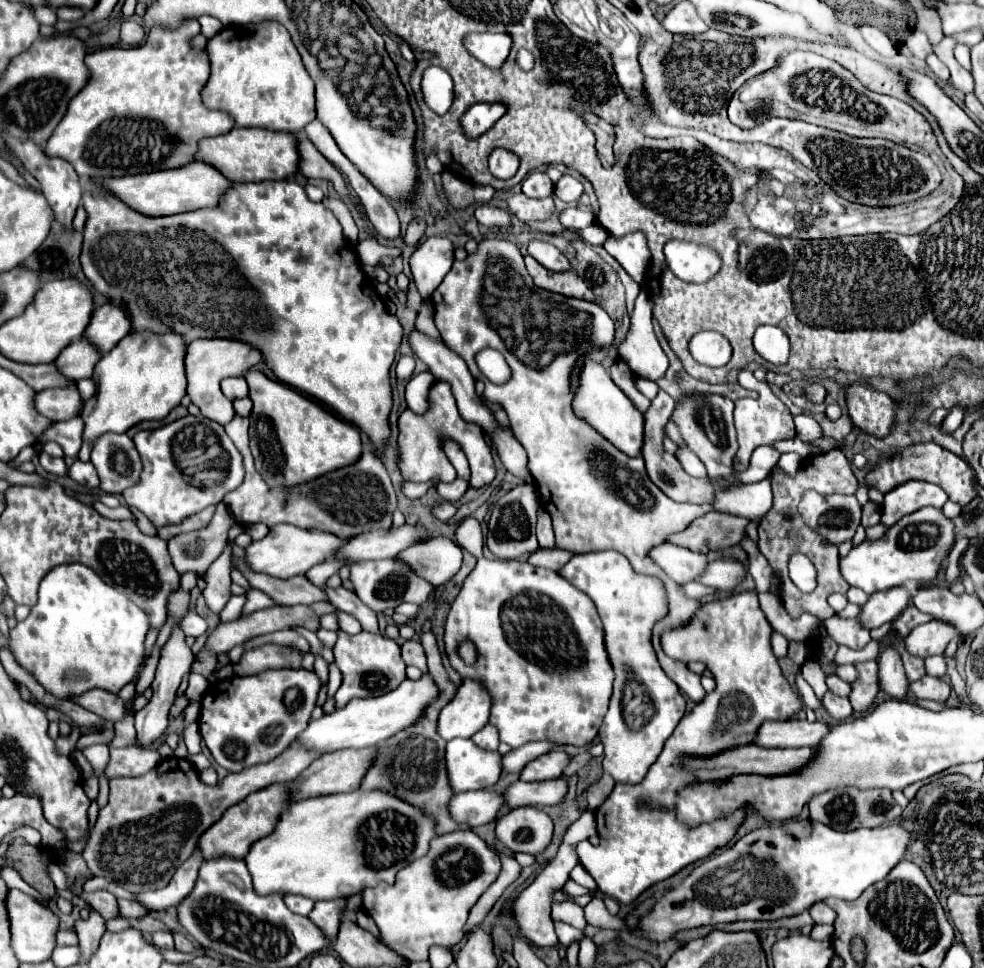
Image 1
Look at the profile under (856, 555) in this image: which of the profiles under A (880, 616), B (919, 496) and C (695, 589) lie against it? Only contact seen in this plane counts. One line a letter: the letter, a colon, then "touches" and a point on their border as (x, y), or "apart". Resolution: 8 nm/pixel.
A: touches (887, 589)
B: touches (913, 512)
C: apart

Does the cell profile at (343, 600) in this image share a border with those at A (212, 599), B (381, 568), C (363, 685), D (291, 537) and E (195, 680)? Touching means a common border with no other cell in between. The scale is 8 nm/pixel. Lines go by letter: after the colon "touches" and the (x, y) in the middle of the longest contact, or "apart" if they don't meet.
A: apart
B: touches (363, 602)
C: touches (370, 631)
D: apart
E: apart

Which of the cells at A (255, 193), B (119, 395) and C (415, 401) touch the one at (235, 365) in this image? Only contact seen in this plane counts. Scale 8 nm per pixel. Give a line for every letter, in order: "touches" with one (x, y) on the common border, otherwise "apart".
A: touches (230, 339)
B: touches (184, 370)
C: apart

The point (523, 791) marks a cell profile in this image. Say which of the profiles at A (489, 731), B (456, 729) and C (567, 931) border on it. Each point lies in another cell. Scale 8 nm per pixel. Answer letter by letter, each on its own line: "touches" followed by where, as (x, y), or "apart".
A: apart
B: apart
C: apart

